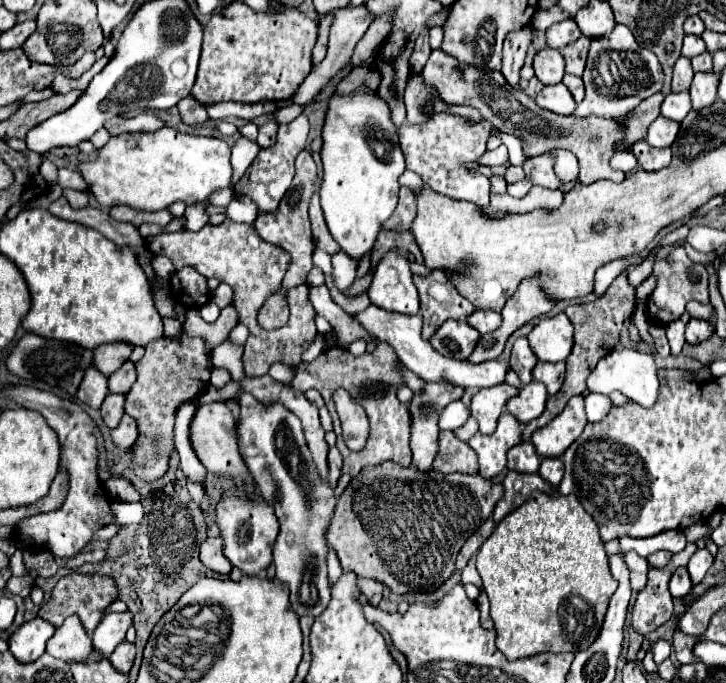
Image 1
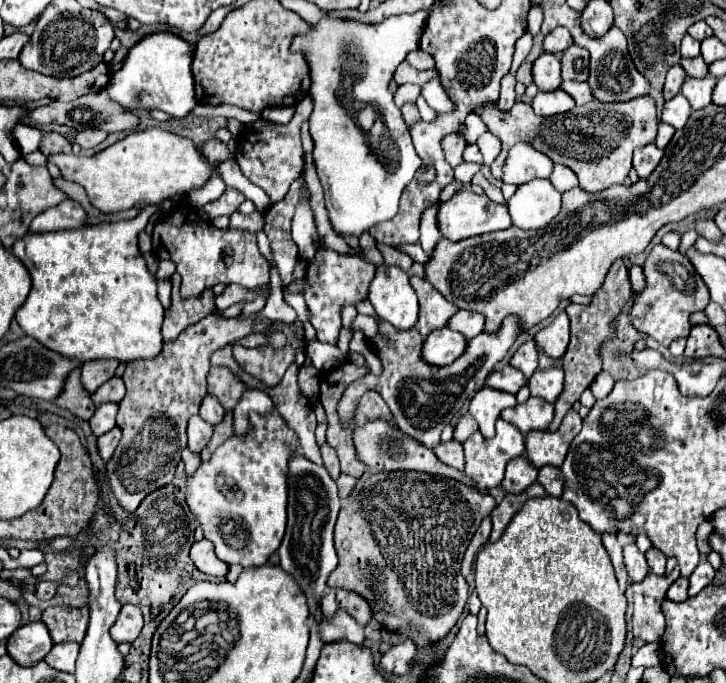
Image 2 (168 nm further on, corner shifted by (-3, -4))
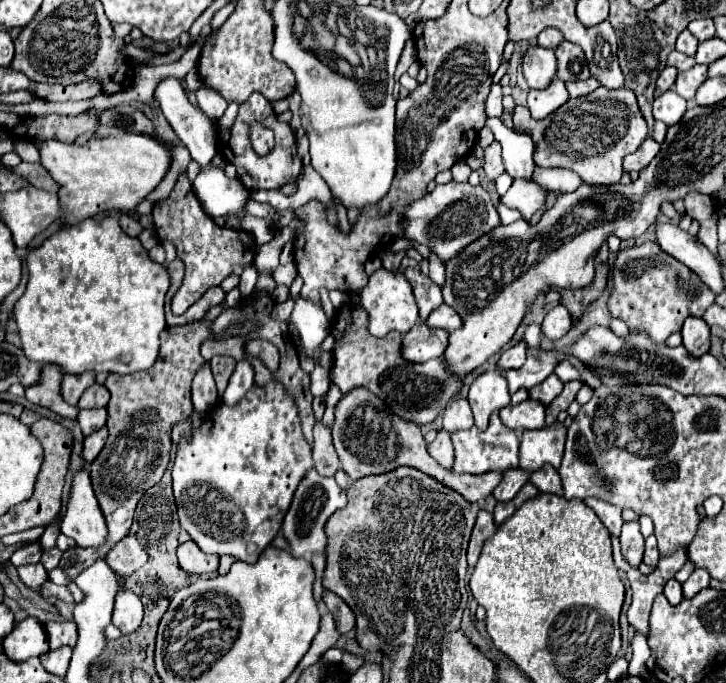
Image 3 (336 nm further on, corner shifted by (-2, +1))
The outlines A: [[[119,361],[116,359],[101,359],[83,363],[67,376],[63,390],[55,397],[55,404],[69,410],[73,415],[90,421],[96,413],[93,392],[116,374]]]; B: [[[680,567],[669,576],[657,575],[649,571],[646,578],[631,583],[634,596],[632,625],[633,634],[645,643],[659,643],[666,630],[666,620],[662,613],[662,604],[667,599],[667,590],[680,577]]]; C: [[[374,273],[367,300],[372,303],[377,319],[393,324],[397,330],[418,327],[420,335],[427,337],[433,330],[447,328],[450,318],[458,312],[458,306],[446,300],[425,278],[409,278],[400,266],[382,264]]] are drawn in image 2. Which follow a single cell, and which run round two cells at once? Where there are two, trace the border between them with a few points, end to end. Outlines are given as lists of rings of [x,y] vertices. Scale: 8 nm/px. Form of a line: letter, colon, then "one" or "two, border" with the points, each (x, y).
A: two, border (81, 367), (81, 384), (92, 393)
B: one
C: two, border (409, 278), (409, 283), (418, 301), (418, 319), (414, 324), (415, 326)

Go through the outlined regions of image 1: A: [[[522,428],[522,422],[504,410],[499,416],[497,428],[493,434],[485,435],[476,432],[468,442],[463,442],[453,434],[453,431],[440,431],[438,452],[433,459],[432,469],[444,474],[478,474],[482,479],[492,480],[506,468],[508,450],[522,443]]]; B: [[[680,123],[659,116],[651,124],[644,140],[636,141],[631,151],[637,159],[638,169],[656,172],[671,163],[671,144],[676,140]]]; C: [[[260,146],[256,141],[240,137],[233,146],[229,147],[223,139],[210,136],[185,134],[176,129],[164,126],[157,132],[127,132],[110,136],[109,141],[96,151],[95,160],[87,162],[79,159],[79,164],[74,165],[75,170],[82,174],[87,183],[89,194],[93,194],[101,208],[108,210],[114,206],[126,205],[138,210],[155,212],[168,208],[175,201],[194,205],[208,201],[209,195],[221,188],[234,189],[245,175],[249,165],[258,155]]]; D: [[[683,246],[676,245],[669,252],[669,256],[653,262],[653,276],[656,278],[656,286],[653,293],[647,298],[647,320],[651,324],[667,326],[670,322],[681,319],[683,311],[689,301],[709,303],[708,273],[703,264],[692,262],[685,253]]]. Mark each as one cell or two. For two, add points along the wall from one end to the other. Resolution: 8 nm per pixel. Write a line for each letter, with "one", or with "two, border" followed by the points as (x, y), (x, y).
A: two, border (468, 442), (475, 455), (477, 473)
B: two, border (644, 140), (655, 147), (669, 148)
C: two, border (231, 147), (229, 157), (229, 165), (231, 167), (230, 187)
D: one

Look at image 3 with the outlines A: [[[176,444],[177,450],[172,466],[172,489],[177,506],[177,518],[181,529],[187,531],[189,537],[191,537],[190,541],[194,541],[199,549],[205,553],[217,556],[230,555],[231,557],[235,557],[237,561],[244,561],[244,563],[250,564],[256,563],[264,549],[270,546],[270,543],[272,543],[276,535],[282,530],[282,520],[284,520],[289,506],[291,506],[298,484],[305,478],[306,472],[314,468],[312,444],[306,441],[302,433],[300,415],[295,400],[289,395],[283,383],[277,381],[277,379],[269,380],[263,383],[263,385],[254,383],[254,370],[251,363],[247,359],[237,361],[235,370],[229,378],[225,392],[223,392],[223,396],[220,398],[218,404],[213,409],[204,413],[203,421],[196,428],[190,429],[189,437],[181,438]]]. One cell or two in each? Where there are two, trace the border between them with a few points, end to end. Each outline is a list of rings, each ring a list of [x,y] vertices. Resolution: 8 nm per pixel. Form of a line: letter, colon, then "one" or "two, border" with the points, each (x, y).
A: two, border (254, 383), (239, 401), (234, 404), (230, 405), (219, 400)

